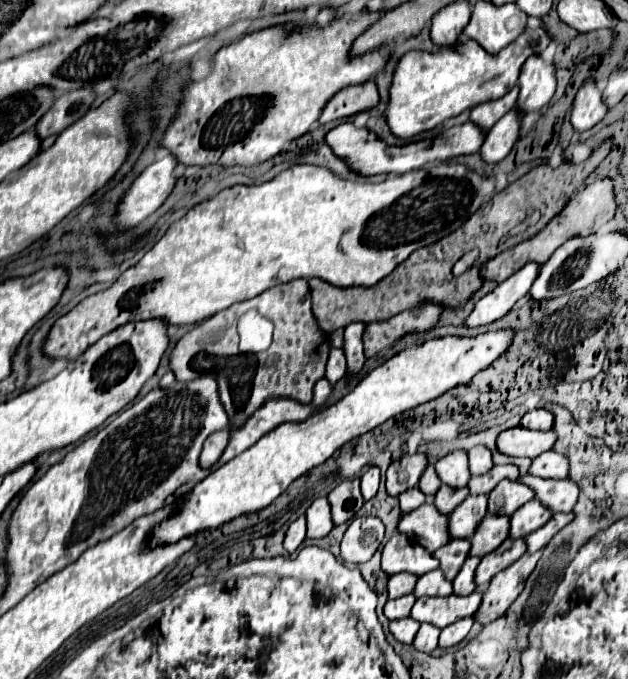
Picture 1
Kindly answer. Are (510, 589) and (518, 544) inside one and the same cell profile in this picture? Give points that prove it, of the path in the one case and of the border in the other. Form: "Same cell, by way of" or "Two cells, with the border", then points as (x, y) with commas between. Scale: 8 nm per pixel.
Two cells, with the border (483, 594), (487, 591), (491, 580), (500, 571), (513, 565), (527, 552)

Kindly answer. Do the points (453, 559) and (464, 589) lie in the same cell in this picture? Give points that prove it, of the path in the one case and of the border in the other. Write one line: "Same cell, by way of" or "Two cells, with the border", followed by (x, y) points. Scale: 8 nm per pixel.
Two cells, with the border (452, 582), (456, 578), (456, 575), (458, 575), (458, 573), (460, 572), (460, 569), (464, 566), (464, 563), (466, 562), (466, 559), (469, 556)

